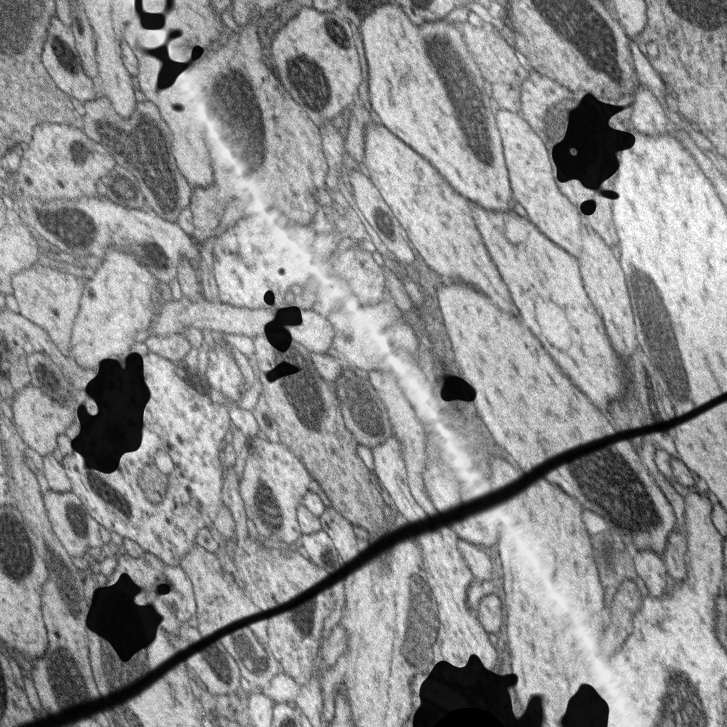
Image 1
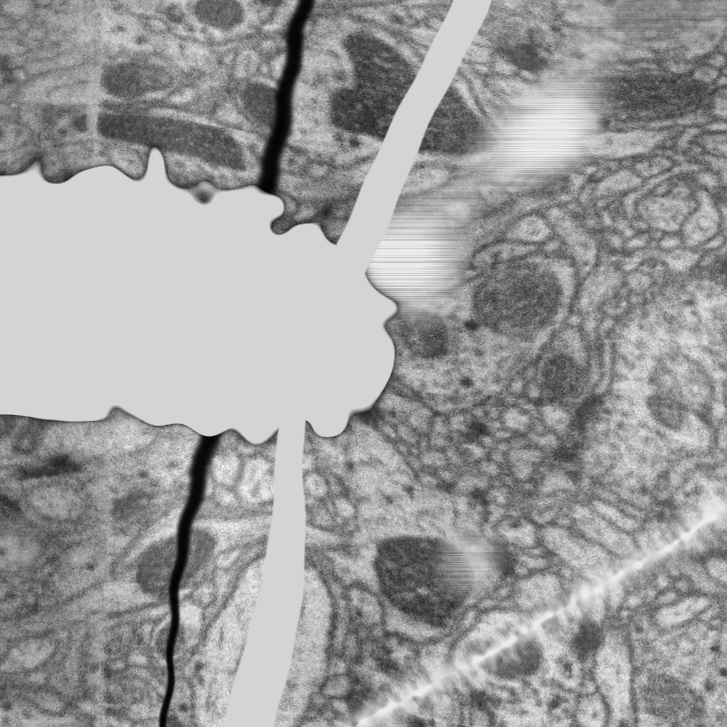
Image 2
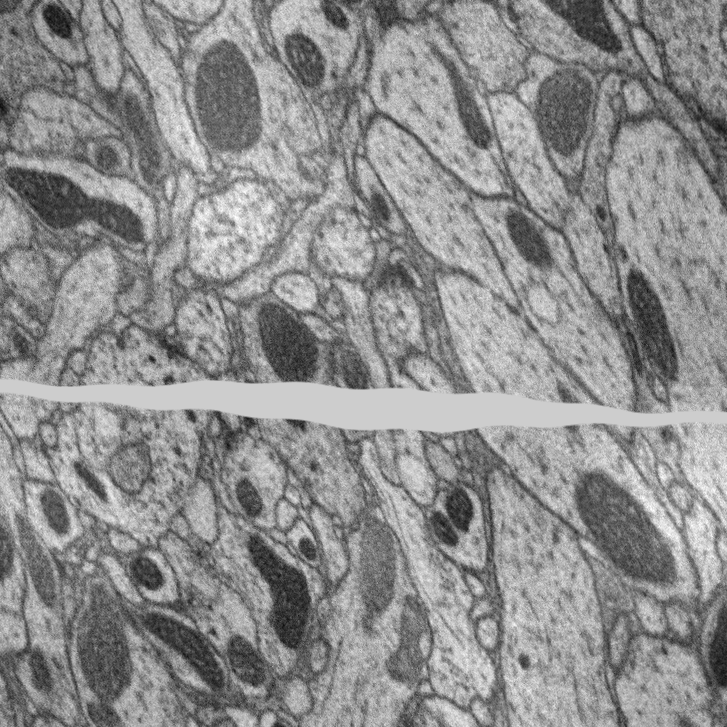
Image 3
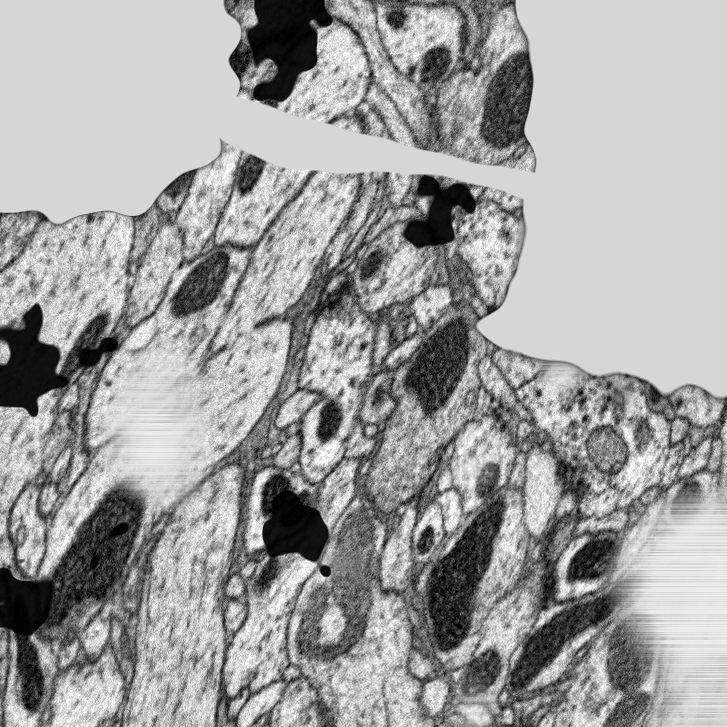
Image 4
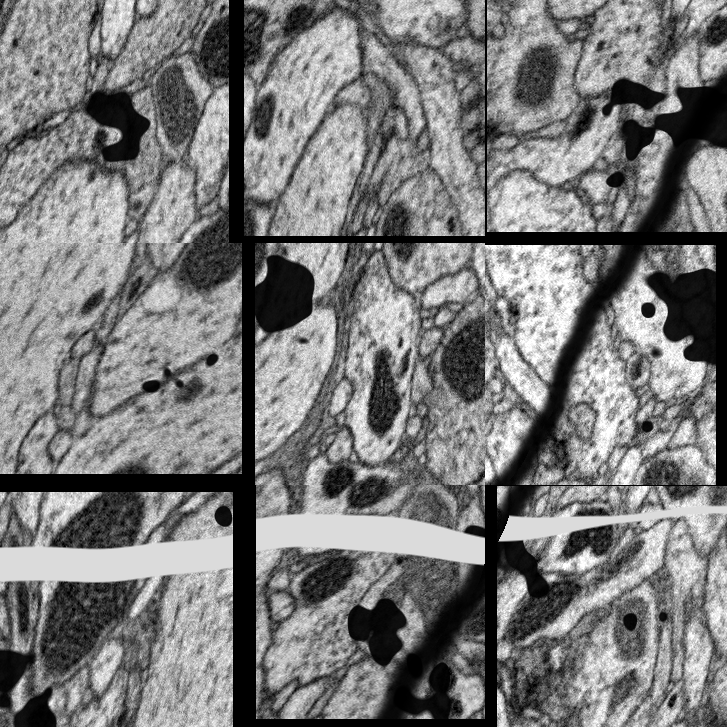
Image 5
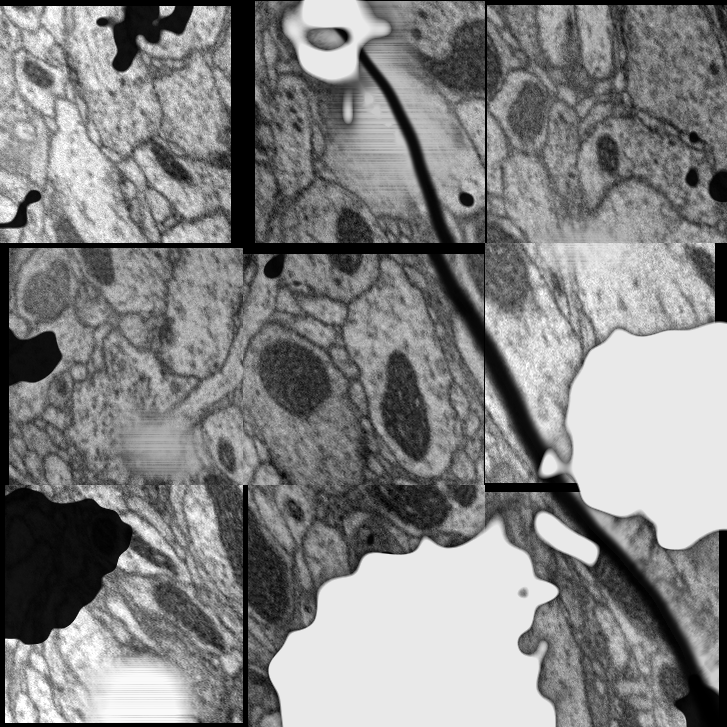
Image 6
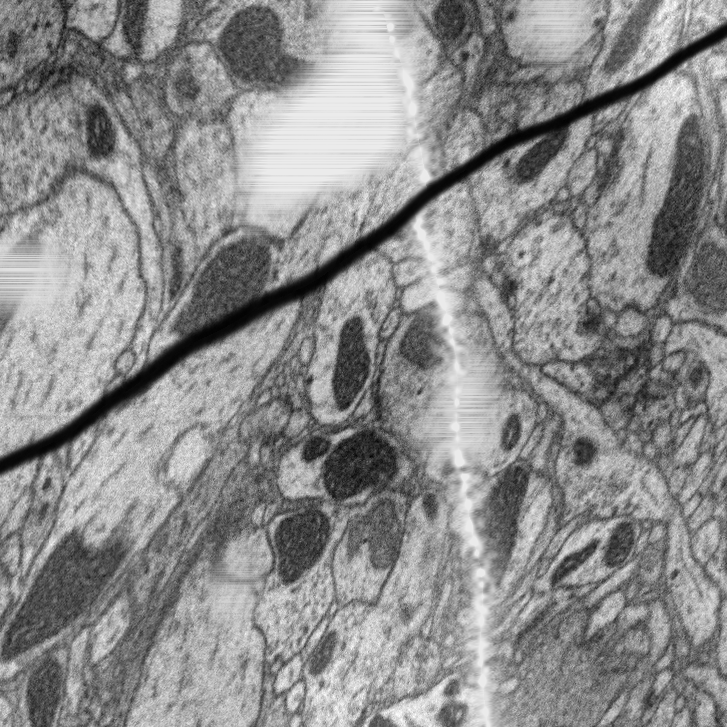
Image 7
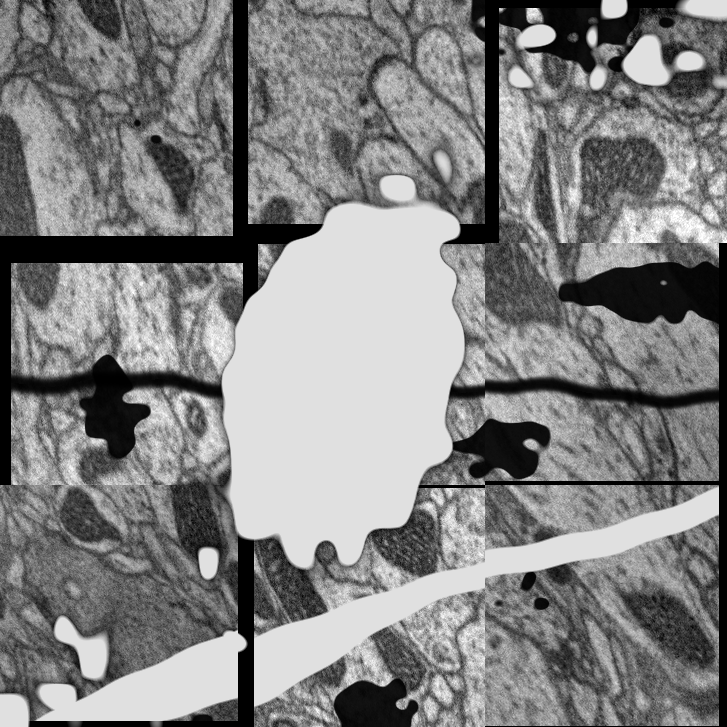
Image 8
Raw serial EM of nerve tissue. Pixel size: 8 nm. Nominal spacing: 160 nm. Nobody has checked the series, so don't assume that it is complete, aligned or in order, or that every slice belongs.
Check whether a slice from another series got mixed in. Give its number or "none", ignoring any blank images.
2

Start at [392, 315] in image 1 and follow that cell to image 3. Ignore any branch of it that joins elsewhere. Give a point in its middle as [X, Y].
[359, 322]

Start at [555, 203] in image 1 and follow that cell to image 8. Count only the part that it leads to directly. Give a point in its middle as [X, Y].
[435, 53]

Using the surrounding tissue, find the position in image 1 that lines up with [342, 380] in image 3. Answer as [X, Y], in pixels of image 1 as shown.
[353, 419]

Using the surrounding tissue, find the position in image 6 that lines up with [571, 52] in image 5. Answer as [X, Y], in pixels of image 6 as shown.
[169, 92]

